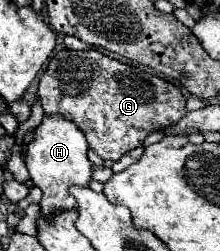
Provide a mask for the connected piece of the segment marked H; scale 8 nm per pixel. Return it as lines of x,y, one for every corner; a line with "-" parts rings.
60,114
44,116
40,126
34,128
34,138
26,146
26,168
32,182
44,192
40,208
42,216
54,214
54,210
76,210
76,200
68,194
68,186
88,186
92,180
92,164
86,158
88,142
84,132

